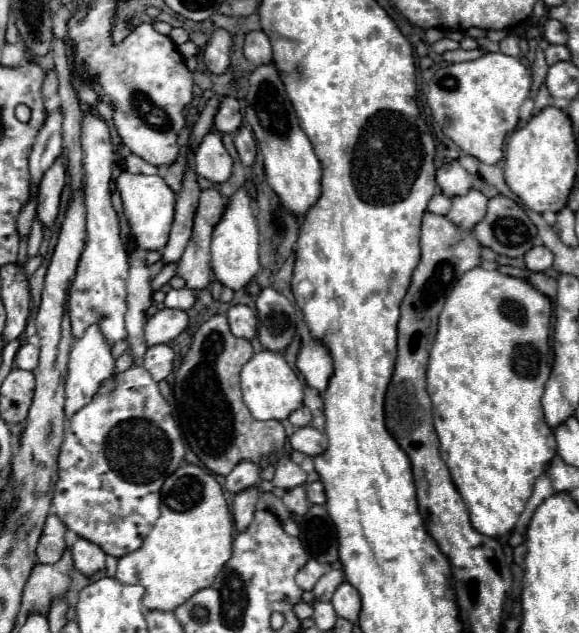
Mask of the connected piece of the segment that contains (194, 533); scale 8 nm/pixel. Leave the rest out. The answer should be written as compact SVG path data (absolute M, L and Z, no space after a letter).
M183 463L173 475L169 475L161 487L161 519L153 527L153 531L143 541L141 549L125 555L117 563L117 579L125 585L137 583L145 587L145 595L141 599L145 609L157 611L173 611L183 601L187 601L199 589L209 587L217 573L231 557L231 543L233 543L233 523L229 515L227 501L223 497L221 485L209 473L205 473L199 465Z

